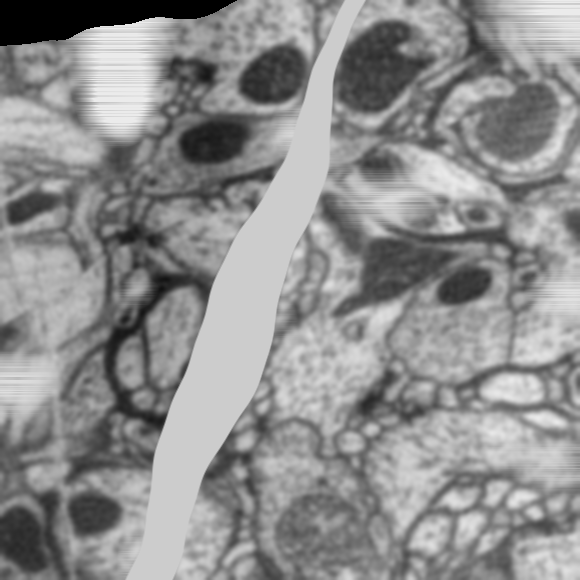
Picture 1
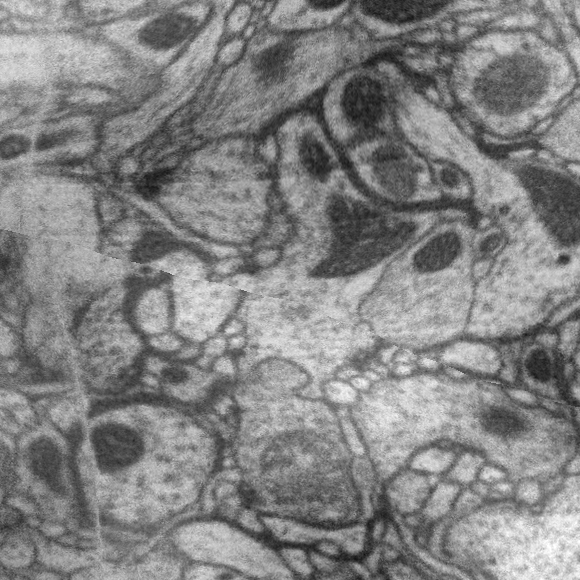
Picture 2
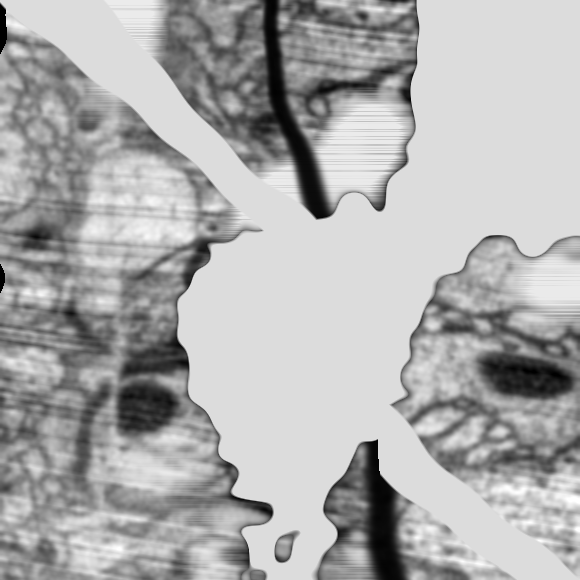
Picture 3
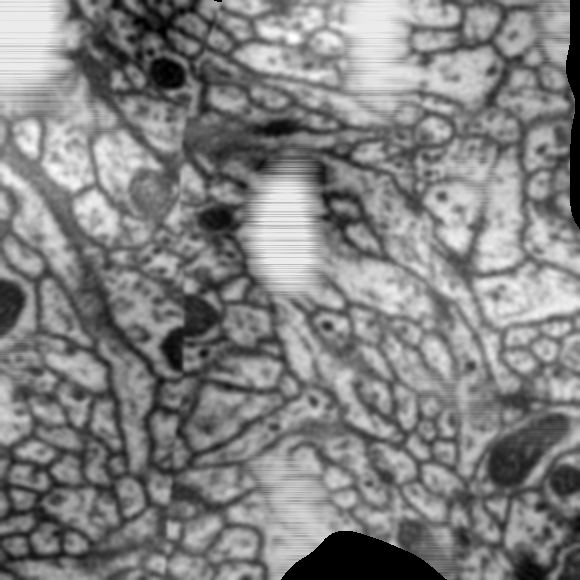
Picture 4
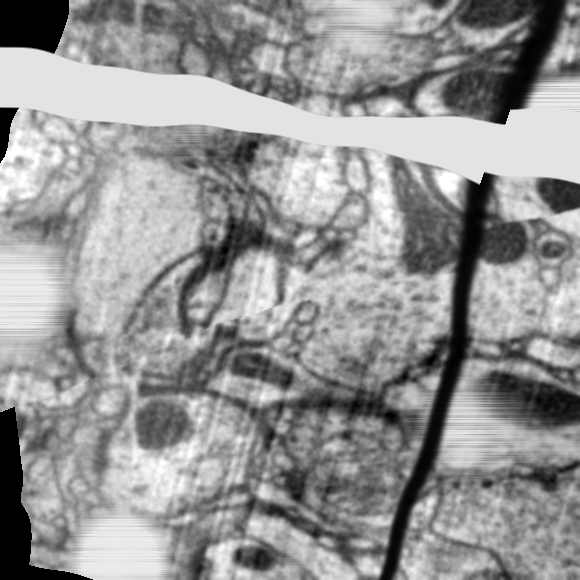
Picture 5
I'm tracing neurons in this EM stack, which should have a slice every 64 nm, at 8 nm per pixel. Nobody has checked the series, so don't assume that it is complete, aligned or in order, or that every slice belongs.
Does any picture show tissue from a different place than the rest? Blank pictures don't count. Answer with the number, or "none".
4

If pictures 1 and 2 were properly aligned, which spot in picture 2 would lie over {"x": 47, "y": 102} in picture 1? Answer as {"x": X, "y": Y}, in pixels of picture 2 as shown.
{"x": 117, "y": 37}

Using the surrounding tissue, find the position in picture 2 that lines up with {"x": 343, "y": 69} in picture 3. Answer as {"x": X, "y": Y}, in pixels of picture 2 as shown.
{"x": 293, "y": 88}

